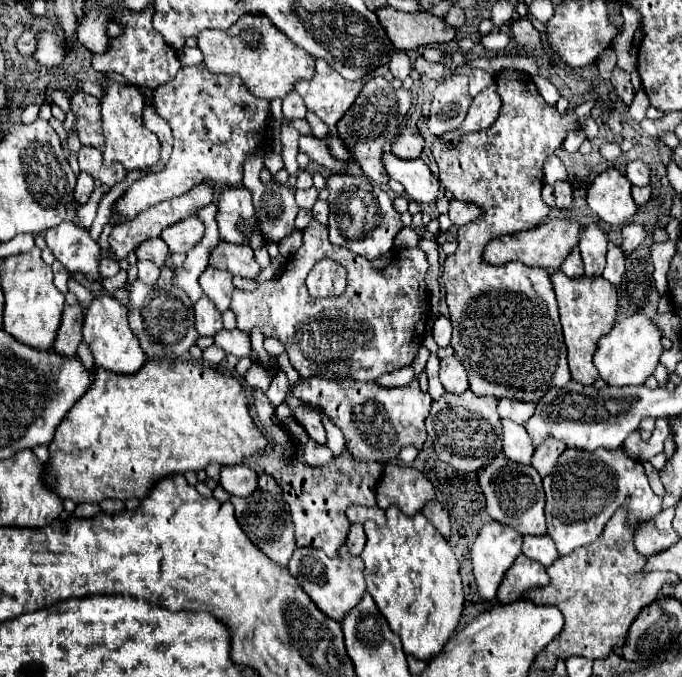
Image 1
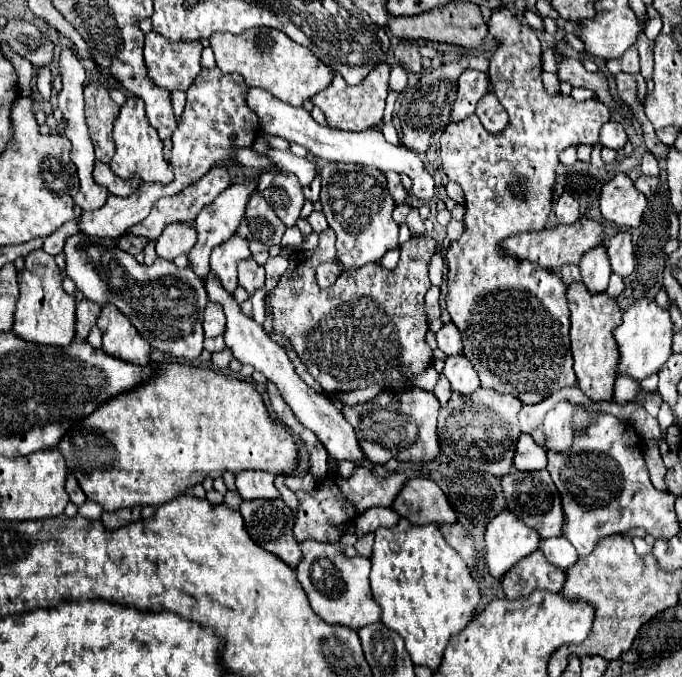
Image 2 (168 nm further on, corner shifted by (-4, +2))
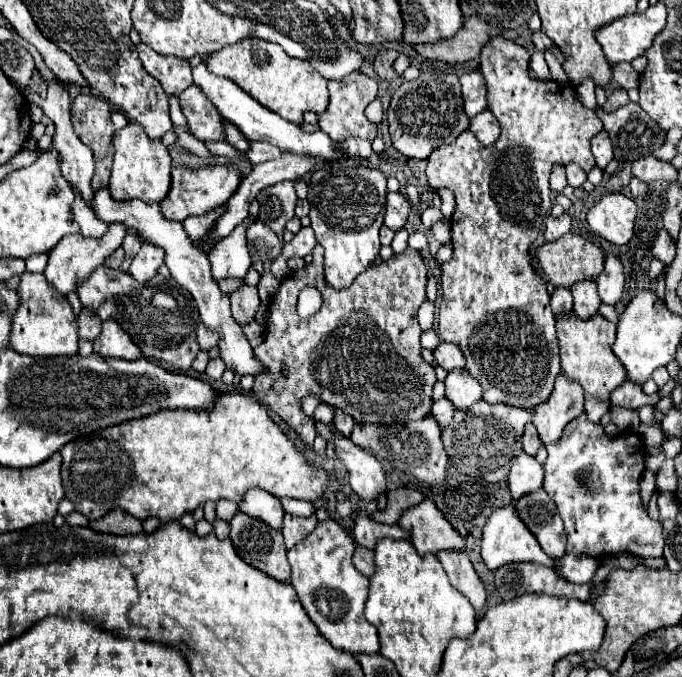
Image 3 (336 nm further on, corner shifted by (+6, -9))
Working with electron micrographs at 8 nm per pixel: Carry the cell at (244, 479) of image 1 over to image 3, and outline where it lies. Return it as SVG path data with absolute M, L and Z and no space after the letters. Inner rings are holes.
M250 488L242 496L242 500L238 502L238 510L248 514L248 516L252 516L252 518L264 520L266 524L270 524L276 530L282 528L284 510L280 506L280 500L276 496L272 496L270 492L266 492L266 490Z

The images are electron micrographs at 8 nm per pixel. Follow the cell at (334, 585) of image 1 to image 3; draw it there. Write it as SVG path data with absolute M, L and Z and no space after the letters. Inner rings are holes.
M336 520L320 522L300 544L288 550L288 562L292 566L290 584L296 588L308 618L316 624L320 634L330 640L330 644L350 654L374 654L380 650L378 634L364 618L368 578L352 564L354 548L352 538Z

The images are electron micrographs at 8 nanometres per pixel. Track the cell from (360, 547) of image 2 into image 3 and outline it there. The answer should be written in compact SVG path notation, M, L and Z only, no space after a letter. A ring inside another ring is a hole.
M356 546L352 562L354 562L354 566L356 566L358 572L362 572L364 576L372 576L372 550Z

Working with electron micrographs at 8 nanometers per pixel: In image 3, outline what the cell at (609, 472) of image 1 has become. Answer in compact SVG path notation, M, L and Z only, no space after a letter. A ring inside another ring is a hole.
M584 414L578 416L576 420L572 420L568 424L568 428L564 428L564 436L560 438L560 444L550 444L546 446L548 448L548 458L546 462L542 464L544 466L544 490L550 494L550 498L556 502L556 508L564 520L564 530L566 530L566 554L576 554L576 556L602 556L602 554L618 554L618 552L632 552L636 556L642 556L642 558L656 558L656 556L662 556L662 550L664 550L664 534L662 534L662 522L660 520L652 520L642 504L642 498L640 498L640 476L644 472L644 454L646 454L646 448L644 448L644 442L640 440L638 434L620 434L616 438L610 438L606 432L604 432L604 426L600 422L590 422Z

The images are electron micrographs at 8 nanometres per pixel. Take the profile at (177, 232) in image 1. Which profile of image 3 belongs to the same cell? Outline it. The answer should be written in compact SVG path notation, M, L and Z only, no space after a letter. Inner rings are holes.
M142 244L142 250L138 252L138 256L132 258L130 264L130 274L138 280L138 282L146 282L150 278L154 278L158 274L158 268L164 264L164 250L160 246Z

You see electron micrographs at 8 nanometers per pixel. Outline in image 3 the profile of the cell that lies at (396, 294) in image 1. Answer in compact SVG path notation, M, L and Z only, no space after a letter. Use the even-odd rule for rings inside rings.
M316 244L312 252L312 264L290 272L280 282L280 288L270 300L264 342L254 348L256 358L268 368L272 368L272 372L276 372L278 376L278 380L272 380L272 376L256 376L252 388L254 398L272 412L276 412L296 432L308 432L298 434L298 438L307 448L312 448L316 430L302 430L302 410L300 410L302 396L318 396L320 400L332 404L334 408L350 414L356 422L406 424L430 414L432 386L436 382L434 368L420 354L422 330L416 320L416 310L426 300L426 278L428 278L420 252L414 248L406 248L404 252L394 254L390 260L382 262L382 266L378 268L370 266L352 282L350 288L344 290L334 290L328 288L328 284L324 284L322 254L324 254L322 246ZM306 286L312 286L322 294L322 308L314 316L304 320L296 312L296 302L300 290ZM282 364L286 364L288 368L288 378L280 374Z

